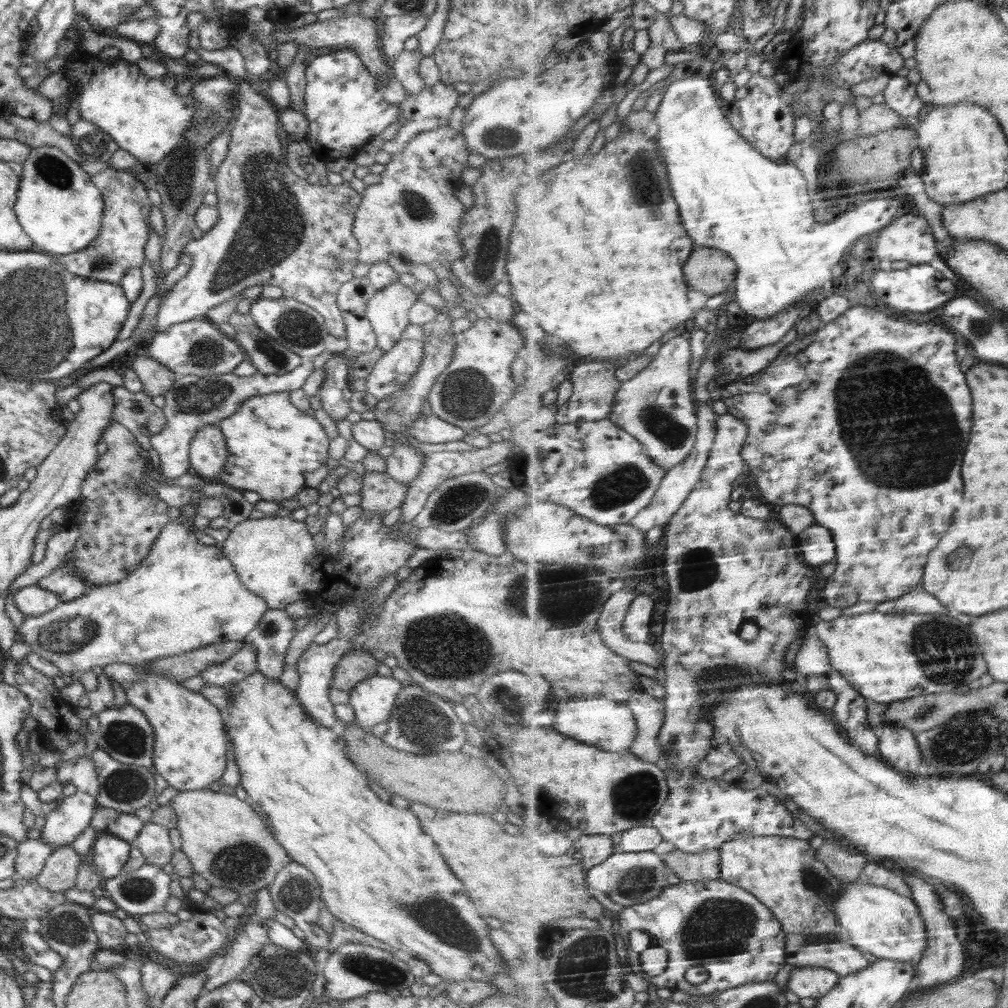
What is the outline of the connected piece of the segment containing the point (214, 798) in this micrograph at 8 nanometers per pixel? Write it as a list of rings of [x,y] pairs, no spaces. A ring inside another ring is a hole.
[[[208,788],[179,792],[168,805],[176,811],[177,829],[182,840],[181,850],[190,859],[195,873],[206,879],[212,887],[227,888],[238,893],[252,892],[260,886],[269,887],[278,871],[291,861],[288,853],[264,824],[262,817],[231,790],[212,792]]]

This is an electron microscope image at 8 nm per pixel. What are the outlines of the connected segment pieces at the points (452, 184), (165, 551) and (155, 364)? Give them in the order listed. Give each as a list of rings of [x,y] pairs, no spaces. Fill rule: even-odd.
[[[449,125],[439,126],[430,132],[419,132],[408,141],[402,152],[393,154],[380,174],[380,183],[368,185],[363,191],[360,205],[353,220],[353,235],[359,242],[359,262],[374,264],[386,262],[390,256],[401,258],[407,263],[427,264],[439,260],[450,269],[451,264],[463,254],[457,230],[461,227],[465,207],[458,201],[454,192],[462,185],[460,176],[468,167],[469,148],[461,131]]]
[[[186,505],[183,507],[182,515],[184,522],[177,523],[169,519],[167,525],[162,529],[158,539],[154,541],[154,545],[150,547],[148,555],[145,559],[126,577],[124,580],[118,580],[114,584],[101,584],[100,586],[89,585],[88,589],[82,596],[74,600],[67,600],[66,602],[58,603],[50,612],[45,612],[40,616],[25,616],[25,619],[20,626],[19,633],[22,635],[26,644],[31,644],[34,650],[32,655],[43,656],[60,669],[63,674],[71,675],[74,672],[83,673],[92,670],[95,666],[104,668],[106,665],[112,663],[126,663],[126,664],[146,664],[146,662],[154,661],[164,656],[174,656],[175,654],[182,654],[183,652],[190,652],[197,648],[208,646],[214,643],[223,643],[230,641],[240,641],[246,638],[246,635],[258,626],[260,619],[264,613],[269,609],[266,601],[257,594],[254,594],[250,589],[246,588],[245,584],[238,578],[237,572],[233,564],[226,558],[220,546],[204,546],[198,541],[199,532],[191,525],[186,527],[186,520],[193,519],[197,513],[194,505]]]
[[[138,355],[132,362],[132,370],[142,381],[143,389],[141,391],[150,397],[164,395],[175,381],[176,374],[167,366],[144,355]]]

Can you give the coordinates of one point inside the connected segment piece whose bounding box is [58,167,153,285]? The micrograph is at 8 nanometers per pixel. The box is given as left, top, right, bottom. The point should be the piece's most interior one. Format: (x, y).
(120, 245)

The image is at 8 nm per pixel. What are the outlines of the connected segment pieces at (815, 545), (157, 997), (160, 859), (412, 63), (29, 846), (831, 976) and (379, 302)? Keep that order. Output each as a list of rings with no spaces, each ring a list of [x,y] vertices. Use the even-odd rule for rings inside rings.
[[[816,522],[798,535],[798,540],[802,542],[803,558],[812,566],[820,567],[837,560],[838,546],[831,528]]]
[[[146,962],[141,967],[141,981],[146,991],[149,1007],[160,1005],[161,1000],[177,981],[176,974],[158,962]]]
[[[148,821],[143,824],[142,830],[135,836],[131,846],[140,849],[146,863],[162,868],[171,862],[172,855],[176,851],[170,841],[168,831],[169,829],[165,826]]]
[[[405,49],[391,63],[392,77],[399,82],[405,95],[418,94],[424,90],[425,84],[418,72],[421,56]]]
[[[28,838],[19,842],[16,850],[16,877],[19,879],[32,879],[40,875],[40,871],[44,868],[46,859],[49,858],[53,847],[41,839]]]
[[[816,966],[795,967],[788,980],[788,990],[800,998],[819,998],[833,991],[843,976],[834,969]]]
[[[399,280],[381,288],[367,302],[366,315],[377,338],[377,347],[388,352],[408,326],[408,313],[418,296]]]

